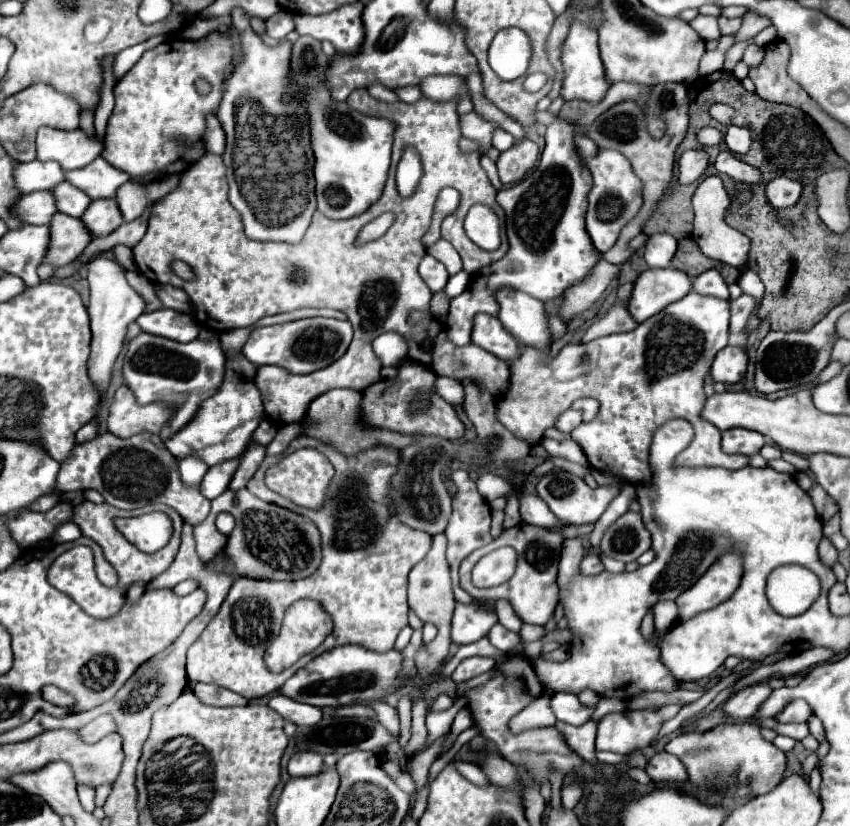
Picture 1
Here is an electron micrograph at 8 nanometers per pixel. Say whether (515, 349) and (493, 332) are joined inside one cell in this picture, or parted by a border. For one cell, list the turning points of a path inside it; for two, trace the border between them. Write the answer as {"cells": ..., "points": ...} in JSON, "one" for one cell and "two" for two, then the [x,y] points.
{"cells":"one","points":[[511,343]]}

